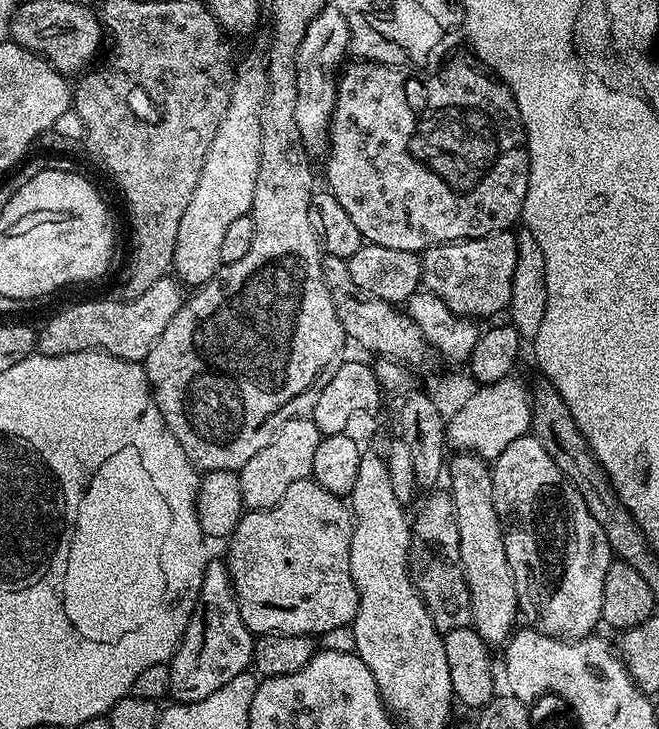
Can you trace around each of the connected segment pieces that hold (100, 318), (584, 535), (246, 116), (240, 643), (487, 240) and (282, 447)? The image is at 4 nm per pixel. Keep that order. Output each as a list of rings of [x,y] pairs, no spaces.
[[[171,275],[162,277],[146,294],[124,300],[84,300],[56,312],[44,325],[39,325],[36,346],[41,356],[61,356],[79,352],[105,352],[114,358],[143,362],[154,342],[162,338],[162,330],[170,326],[170,318],[178,314],[186,296]]]
[[[534,435],[510,442],[491,469],[492,501],[504,531],[519,615],[535,632],[561,640],[593,635],[601,623],[606,570],[614,559],[606,534]]]
[[[248,52],[244,56],[244,61],[235,65],[230,106],[226,106],[226,114],[222,114],[222,122],[218,122],[218,134],[214,134],[210,150],[206,150],[202,174],[198,178],[198,186],[194,186],[194,198],[190,198],[190,206],[186,206],[182,213],[182,222],[178,222],[178,240],[174,246],[171,271],[181,285],[202,286],[220,269],[222,241],[226,229],[232,225],[234,218],[247,216],[252,211],[254,182],[258,182],[258,162],[262,150],[262,110],[267,100],[268,62],[265,53]]]
[[[209,559],[196,610],[168,664],[171,699],[177,704],[193,704],[214,694],[218,686],[226,686],[230,678],[238,678],[238,674],[249,671],[253,643],[254,633],[248,629],[246,622],[242,622],[242,614],[238,610],[227,563],[223,559]]]
[[[511,231],[495,232],[473,240],[435,244],[419,257],[423,287],[433,292],[459,316],[496,316],[509,307],[514,282],[517,237]]]
[[[311,418],[292,419],[285,419],[275,438],[266,446],[262,446],[262,450],[258,450],[258,454],[254,454],[254,458],[250,458],[246,466],[239,468],[238,475],[245,509],[272,508],[280,501],[282,494],[286,494],[286,490],[294,486],[294,482],[311,477],[314,453],[318,450],[321,438],[320,431]]]

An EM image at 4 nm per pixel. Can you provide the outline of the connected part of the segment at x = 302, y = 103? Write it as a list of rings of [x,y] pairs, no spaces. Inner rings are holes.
[[[326,6],[306,26],[306,38],[302,38],[302,46],[298,46],[298,99],[294,106],[294,119],[298,122],[298,134],[302,134],[302,142],[310,154],[323,153],[328,147],[328,128],[332,125],[334,106],[338,103],[338,88],[336,92],[336,71],[344,60],[344,55],[350,52],[350,33],[348,23],[335,6]]]

